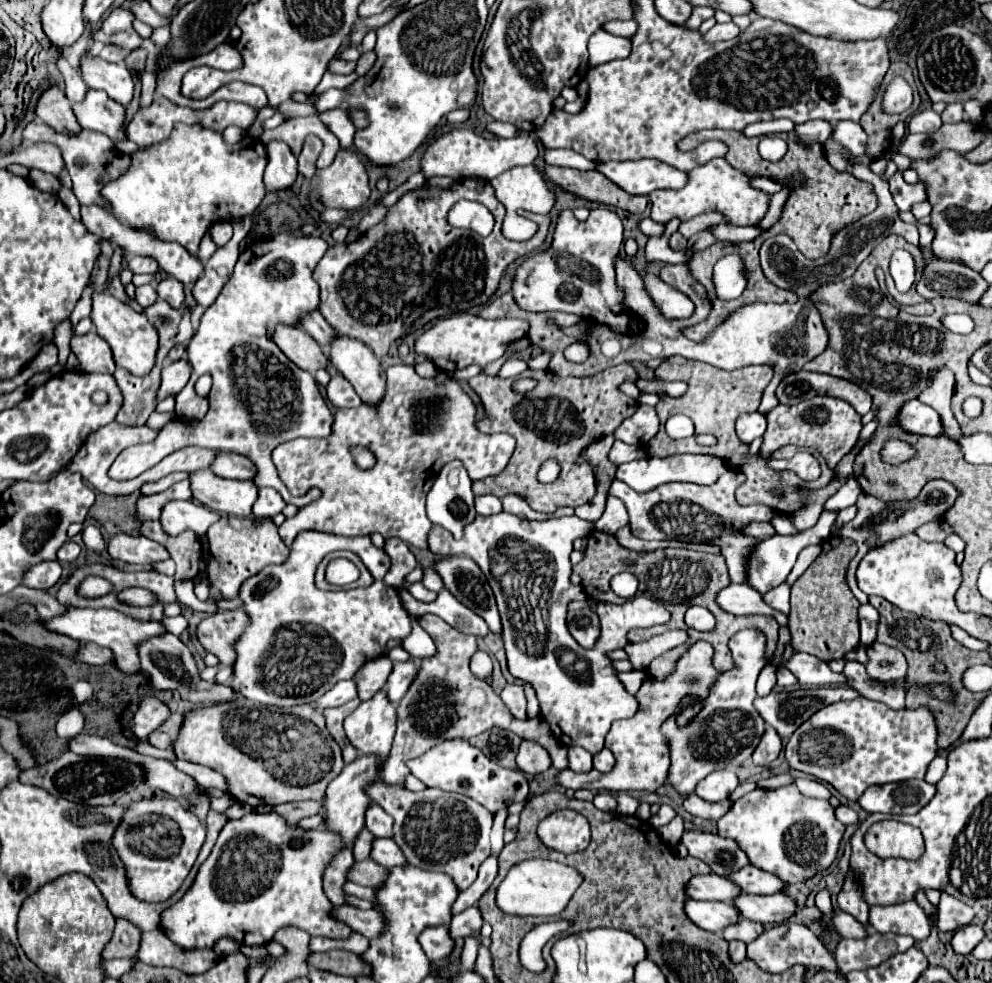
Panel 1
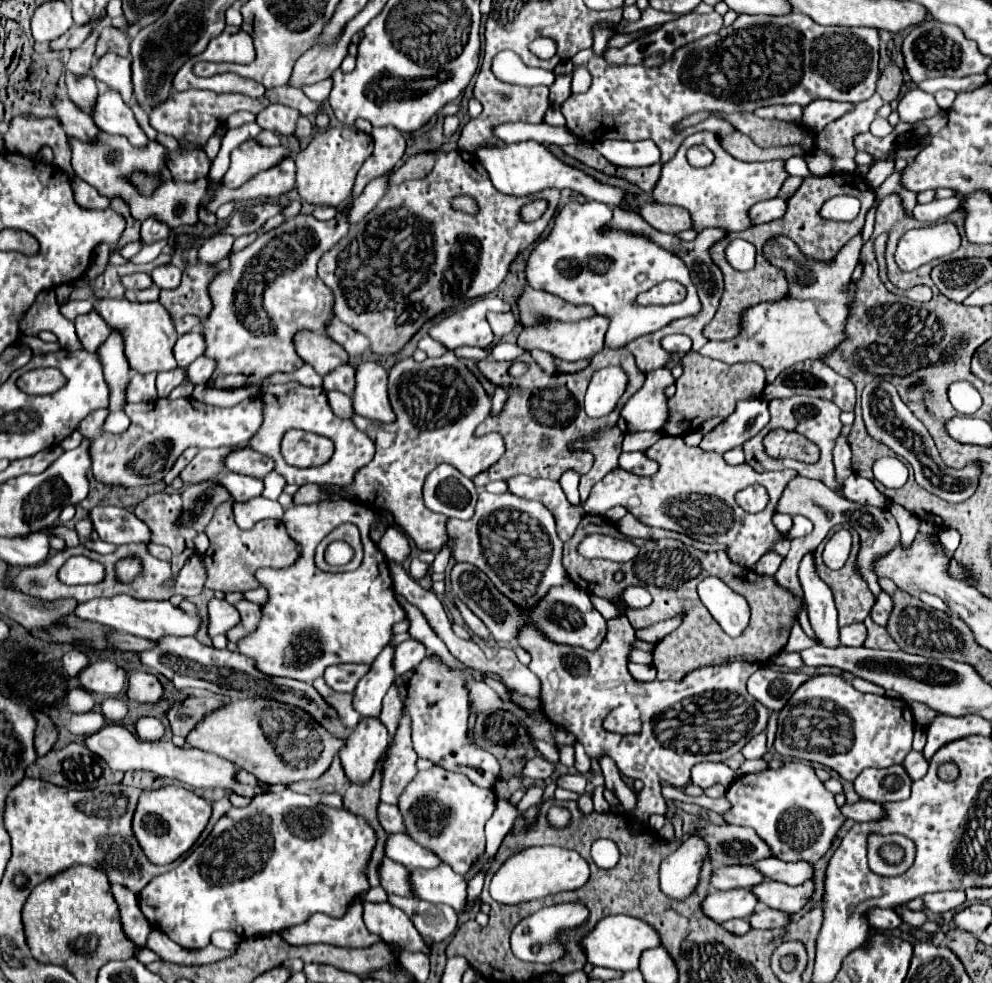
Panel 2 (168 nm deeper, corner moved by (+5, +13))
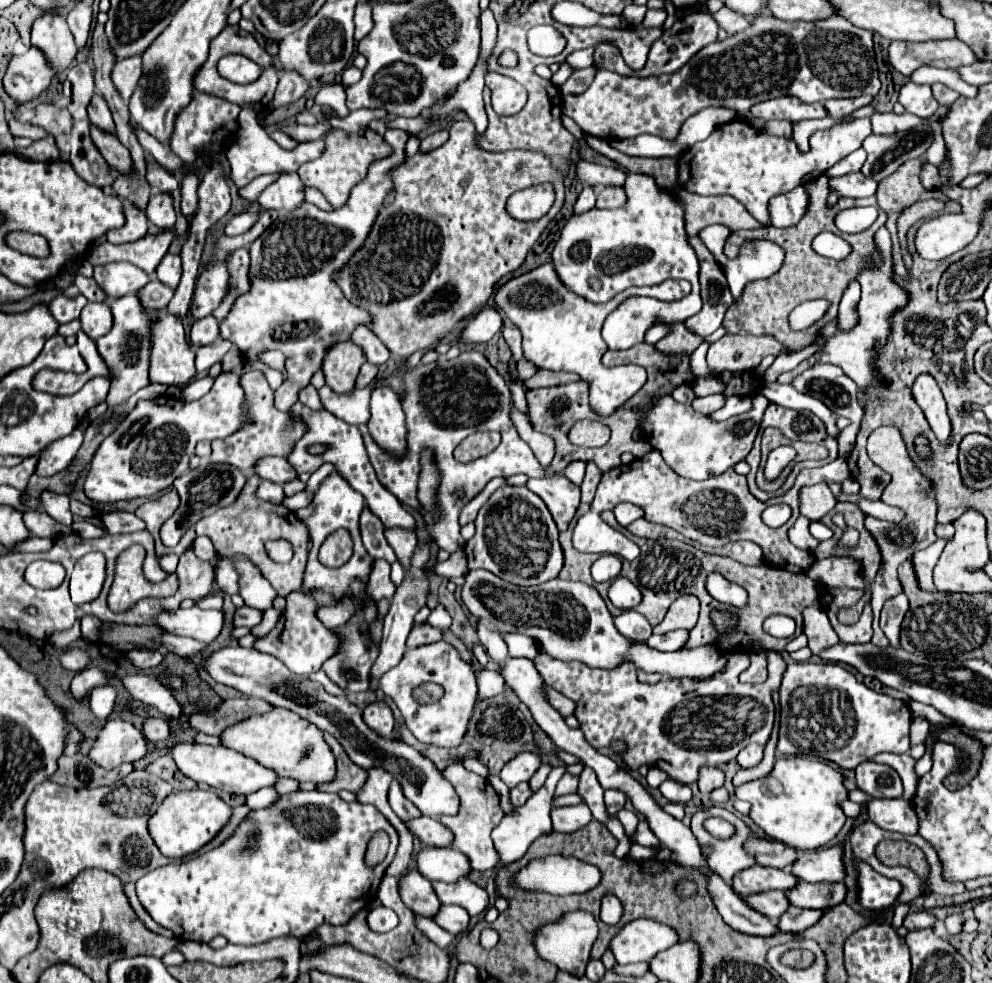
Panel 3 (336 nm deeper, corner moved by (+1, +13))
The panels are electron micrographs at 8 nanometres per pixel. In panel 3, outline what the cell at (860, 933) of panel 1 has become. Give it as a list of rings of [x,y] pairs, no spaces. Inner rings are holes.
[[[923,910],[923,912],[911,912],[911,914],[907,914],[903,926],[907,930],[921,930],[921,928],[935,928],[937,922],[939,920],[933,914],[929,914],[929,912]]]

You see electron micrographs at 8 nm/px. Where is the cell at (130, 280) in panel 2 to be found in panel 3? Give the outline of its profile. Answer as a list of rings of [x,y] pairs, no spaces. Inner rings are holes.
[[[131,264],[97,266],[93,278],[99,284],[99,288],[107,294],[109,300],[135,294],[149,282],[149,276],[141,268],[135,268]]]

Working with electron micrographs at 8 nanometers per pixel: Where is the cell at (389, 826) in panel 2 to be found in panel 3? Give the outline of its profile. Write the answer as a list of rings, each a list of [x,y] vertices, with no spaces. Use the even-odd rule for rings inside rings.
[[[421,816],[421,818],[411,820],[407,828],[411,830],[411,834],[419,836],[419,840],[423,840],[425,846],[445,848],[445,846],[451,846],[453,842],[453,832],[445,824],[441,824],[437,818]]]

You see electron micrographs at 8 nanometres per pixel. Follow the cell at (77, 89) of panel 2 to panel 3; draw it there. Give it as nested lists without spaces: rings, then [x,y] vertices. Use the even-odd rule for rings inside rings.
[[[95,94],[91,104],[89,104],[89,118],[91,118],[91,124],[103,132],[109,132],[109,134],[115,134],[115,122],[113,122],[113,116],[111,116],[111,110],[105,102],[105,98],[101,94]]]

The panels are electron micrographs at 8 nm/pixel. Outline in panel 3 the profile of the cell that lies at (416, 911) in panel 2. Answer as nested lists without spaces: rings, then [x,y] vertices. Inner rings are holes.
[[[441,906],[435,922],[449,930],[451,934],[461,934],[469,928],[469,914],[459,906]]]

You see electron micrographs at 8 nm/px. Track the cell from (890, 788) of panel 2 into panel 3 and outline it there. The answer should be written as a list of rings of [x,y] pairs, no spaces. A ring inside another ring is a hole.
[[[863,762],[855,768],[857,786],[873,798],[899,798],[903,794],[903,784],[899,774],[883,764]]]

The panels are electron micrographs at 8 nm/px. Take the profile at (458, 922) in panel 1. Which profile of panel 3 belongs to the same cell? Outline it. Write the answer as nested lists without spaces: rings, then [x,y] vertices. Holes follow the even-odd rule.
[[[557,766],[550,772],[543,788],[539,792],[535,792],[523,806],[515,808],[511,814],[505,814],[501,824],[493,830],[493,842],[495,842],[495,848],[499,848],[499,856],[501,856],[501,864],[511,864],[515,860],[519,860],[527,848],[533,844],[533,840],[537,840],[539,836],[543,834],[549,834],[551,832],[551,818],[549,818],[549,812],[553,808],[553,792],[555,792],[558,781],[563,776],[563,772],[566,772],[566,766]]]

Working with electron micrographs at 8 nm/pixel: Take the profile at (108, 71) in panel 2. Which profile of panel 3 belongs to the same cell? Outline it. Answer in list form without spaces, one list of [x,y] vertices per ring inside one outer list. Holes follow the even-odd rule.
[[[131,56],[131,58],[123,58],[115,64],[113,68],[113,84],[115,88],[121,92],[125,104],[129,102],[131,94],[135,92],[137,88],[137,82],[141,78],[141,72],[143,72],[143,62],[141,62],[141,56]]]

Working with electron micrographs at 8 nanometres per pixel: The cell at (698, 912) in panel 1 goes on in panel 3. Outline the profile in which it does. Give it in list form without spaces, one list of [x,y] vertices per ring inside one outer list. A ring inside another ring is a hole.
[[[771,890],[771,892],[761,892],[755,896],[749,896],[747,902],[751,902],[751,908],[759,908],[759,912],[763,912],[769,920],[779,920],[785,910],[791,906],[785,892],[779,890]]]

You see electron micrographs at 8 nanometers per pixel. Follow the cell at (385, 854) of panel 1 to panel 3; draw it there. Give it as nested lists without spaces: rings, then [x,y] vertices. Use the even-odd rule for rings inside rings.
[[[427,848],[417,856],[419,872],[431,882],[457,882],[469,876],[469,858],[453,848]]]

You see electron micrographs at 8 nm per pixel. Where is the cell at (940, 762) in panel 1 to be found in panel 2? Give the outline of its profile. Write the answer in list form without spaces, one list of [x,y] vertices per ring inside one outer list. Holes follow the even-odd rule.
[[[911,752],[911,754],[905,758],[903,766],[907,768],[907,772],[909,772],[909,776],[911,776],[913,780],[919,780],[919,778],[927,772],[929,760],[925,760],[923,752]]]

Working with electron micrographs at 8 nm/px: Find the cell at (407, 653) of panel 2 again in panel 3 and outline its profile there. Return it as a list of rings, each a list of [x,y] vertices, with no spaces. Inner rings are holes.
[[[421,622],[421,624],[415,624],[411,628],[411,634],[407,638],[407,646],[431,644],[431,642],[441,640],[441,638],[443,638],[443,628],[437,628],[437,626],[431,626],[427,622]]]

